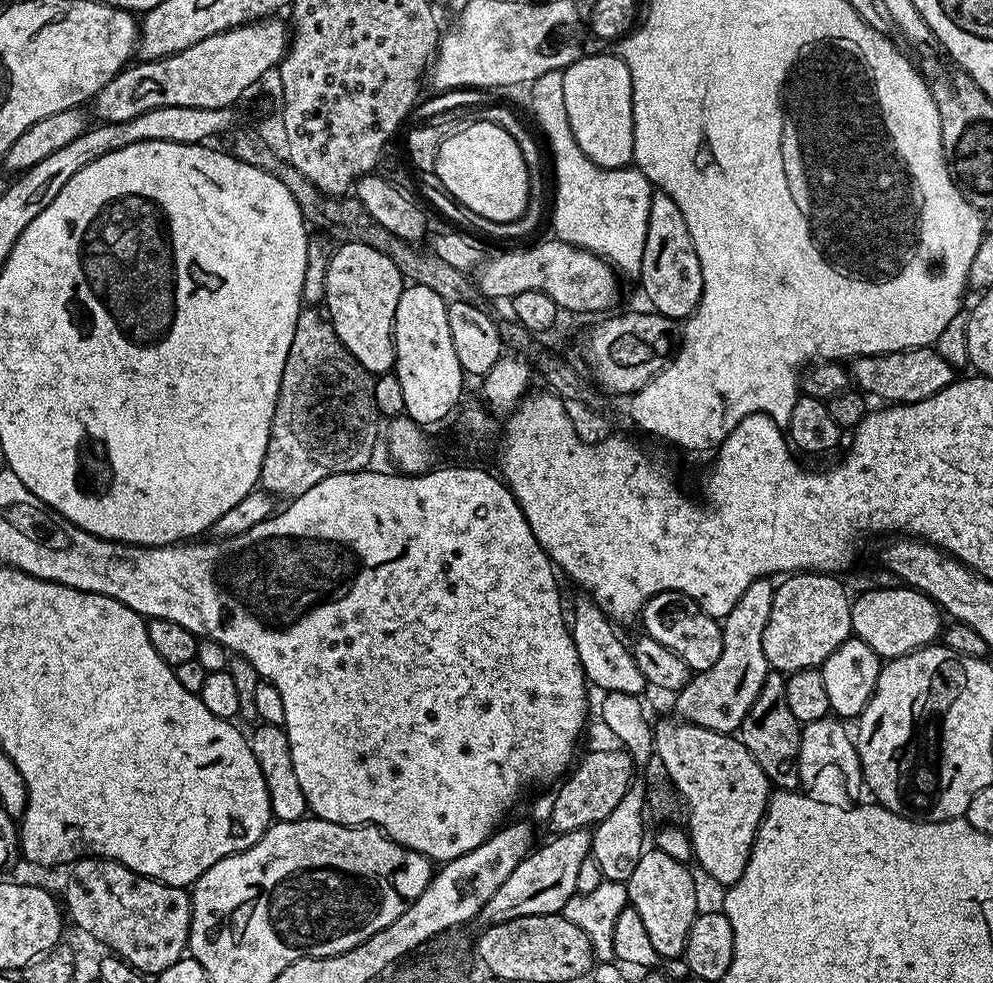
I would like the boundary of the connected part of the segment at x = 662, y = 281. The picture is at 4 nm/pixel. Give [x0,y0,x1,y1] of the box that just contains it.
[638,191,702,322]

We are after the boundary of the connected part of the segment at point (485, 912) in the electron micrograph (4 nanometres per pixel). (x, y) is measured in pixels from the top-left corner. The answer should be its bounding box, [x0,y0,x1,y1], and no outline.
[475,828,592,928]

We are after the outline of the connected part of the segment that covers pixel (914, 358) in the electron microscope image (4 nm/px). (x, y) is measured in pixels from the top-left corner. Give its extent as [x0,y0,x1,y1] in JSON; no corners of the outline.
[850,347,954,405]

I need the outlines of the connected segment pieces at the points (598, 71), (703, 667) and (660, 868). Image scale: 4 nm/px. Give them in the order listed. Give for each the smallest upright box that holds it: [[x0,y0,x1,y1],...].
[[563,50,634,168],[638,592,724,673],[626,846,698,961]]

